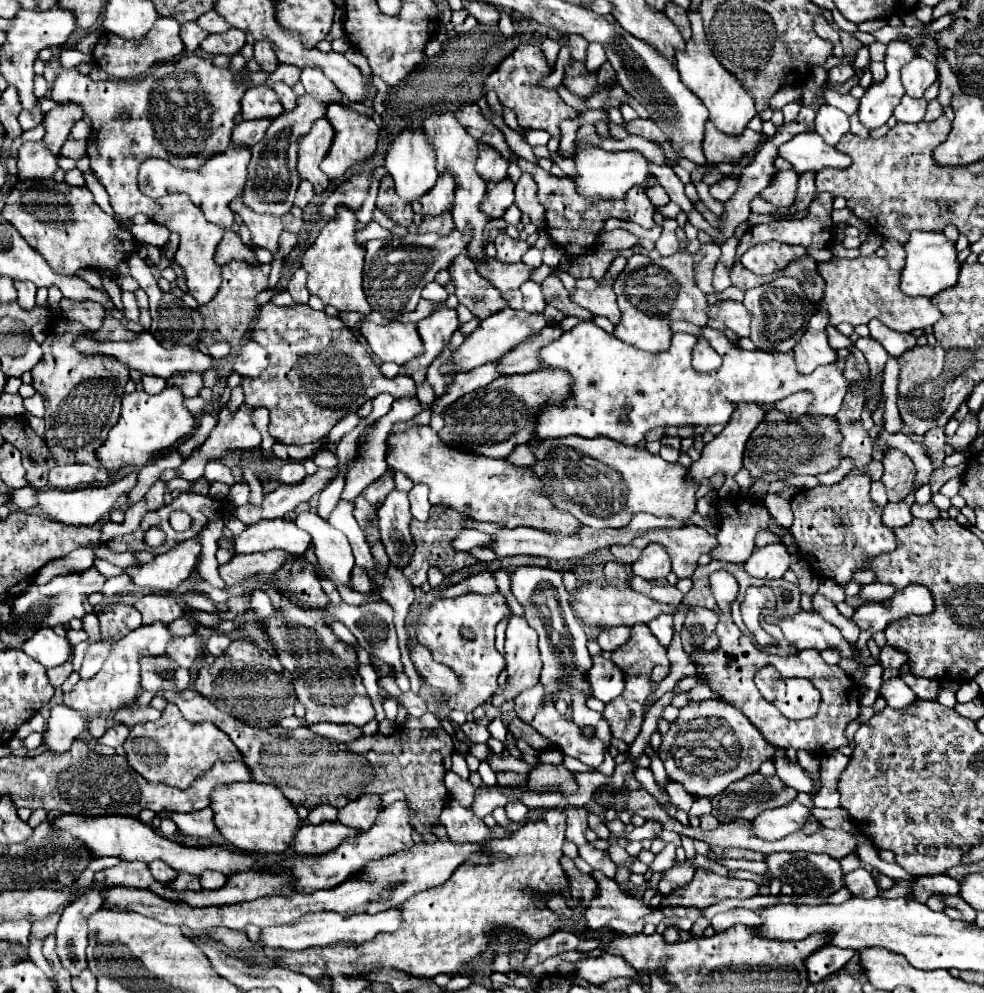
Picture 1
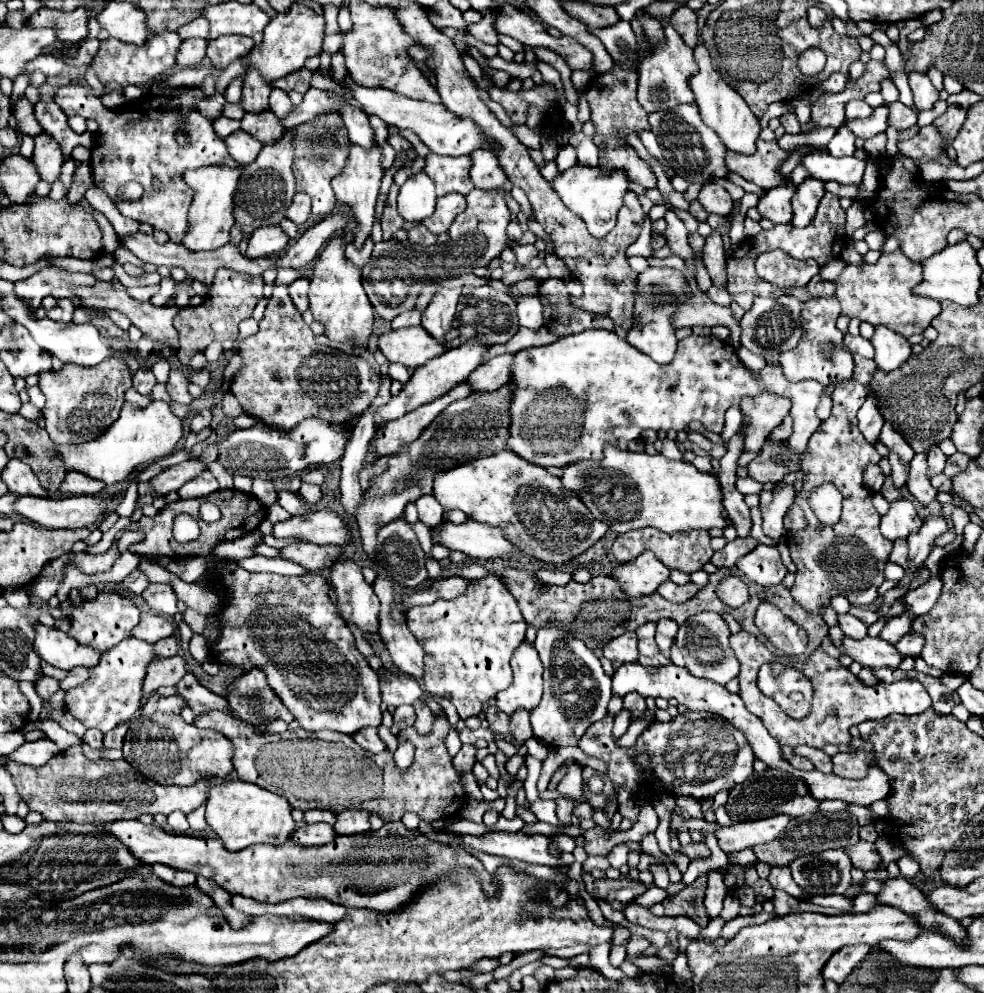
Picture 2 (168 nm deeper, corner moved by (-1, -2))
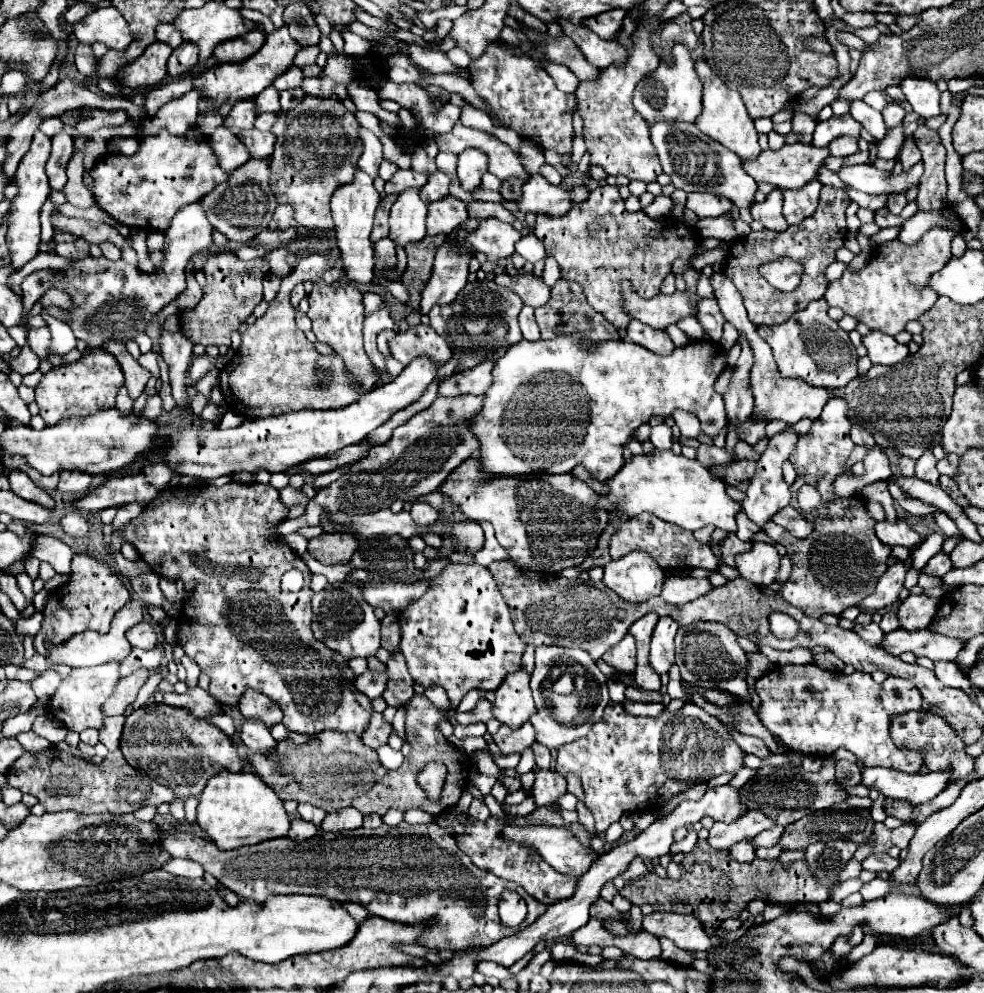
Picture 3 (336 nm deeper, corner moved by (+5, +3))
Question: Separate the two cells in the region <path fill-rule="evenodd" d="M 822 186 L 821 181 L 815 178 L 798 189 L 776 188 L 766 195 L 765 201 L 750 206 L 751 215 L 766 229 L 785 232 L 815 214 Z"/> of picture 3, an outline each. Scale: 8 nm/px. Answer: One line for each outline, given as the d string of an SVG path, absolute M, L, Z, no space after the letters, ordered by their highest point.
M815 178L804 187L783 190L783 215L790 227L802 224L807 217L815 214L822 186L821 181Z
M783 190L770 191L765 201L750 206L750 212L753 219L771 231L785 232L790 227L783 215Z

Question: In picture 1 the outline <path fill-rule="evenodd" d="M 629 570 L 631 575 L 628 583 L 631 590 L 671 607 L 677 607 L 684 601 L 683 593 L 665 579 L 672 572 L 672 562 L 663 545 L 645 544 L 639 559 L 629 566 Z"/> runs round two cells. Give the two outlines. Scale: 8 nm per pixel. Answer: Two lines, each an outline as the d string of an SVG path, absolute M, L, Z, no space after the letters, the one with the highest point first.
M659 543L645 544L639 559L629 566L632 575L640 576L646 580L667 578L672 572L671 557L667 549Z
M631 574L628 583L631 590L671 607L677 607L684 601L683 593L676 586L669 584L665 578L646 580Z

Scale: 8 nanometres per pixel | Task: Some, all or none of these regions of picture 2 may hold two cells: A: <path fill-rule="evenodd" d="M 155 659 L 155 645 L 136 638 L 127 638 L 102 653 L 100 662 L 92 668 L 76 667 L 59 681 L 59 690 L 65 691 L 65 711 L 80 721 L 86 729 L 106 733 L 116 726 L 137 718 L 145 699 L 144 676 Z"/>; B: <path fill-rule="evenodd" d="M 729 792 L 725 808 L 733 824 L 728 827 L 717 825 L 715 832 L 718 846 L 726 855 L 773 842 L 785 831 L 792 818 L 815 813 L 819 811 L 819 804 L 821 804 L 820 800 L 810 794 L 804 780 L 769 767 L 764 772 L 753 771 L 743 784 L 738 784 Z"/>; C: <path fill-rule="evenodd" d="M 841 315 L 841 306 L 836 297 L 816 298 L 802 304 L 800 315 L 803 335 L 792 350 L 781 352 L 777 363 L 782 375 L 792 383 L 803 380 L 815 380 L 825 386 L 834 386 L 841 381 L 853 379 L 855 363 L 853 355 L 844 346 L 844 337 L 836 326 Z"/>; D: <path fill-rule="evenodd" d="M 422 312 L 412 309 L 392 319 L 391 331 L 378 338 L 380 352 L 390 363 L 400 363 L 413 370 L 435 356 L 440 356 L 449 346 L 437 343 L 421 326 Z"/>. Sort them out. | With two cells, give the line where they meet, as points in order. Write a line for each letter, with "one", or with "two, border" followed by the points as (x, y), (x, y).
A: two, border (89, 669), (87, 677), (81, 683), (65, 691)
B: two, border (791, 818), (785, 814), (779, 814), (733, 823)
C: one
D: two, border (420, 326), (415, 325), (393, 329)

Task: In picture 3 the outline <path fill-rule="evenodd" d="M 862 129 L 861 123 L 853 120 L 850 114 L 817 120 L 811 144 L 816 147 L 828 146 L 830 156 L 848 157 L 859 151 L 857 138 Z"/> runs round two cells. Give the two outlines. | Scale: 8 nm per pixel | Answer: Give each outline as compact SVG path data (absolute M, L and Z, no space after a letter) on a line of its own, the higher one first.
M850 114L840 117L833 116L824 121L817 120L811 144L816 145L816 147L826 147L833 142L833 139L843 135L858 138L862 129L861 123L853 120Z
M848 135L833 139L833 142L827 146L829 155L834 157L848 157L859 151L857 138Z

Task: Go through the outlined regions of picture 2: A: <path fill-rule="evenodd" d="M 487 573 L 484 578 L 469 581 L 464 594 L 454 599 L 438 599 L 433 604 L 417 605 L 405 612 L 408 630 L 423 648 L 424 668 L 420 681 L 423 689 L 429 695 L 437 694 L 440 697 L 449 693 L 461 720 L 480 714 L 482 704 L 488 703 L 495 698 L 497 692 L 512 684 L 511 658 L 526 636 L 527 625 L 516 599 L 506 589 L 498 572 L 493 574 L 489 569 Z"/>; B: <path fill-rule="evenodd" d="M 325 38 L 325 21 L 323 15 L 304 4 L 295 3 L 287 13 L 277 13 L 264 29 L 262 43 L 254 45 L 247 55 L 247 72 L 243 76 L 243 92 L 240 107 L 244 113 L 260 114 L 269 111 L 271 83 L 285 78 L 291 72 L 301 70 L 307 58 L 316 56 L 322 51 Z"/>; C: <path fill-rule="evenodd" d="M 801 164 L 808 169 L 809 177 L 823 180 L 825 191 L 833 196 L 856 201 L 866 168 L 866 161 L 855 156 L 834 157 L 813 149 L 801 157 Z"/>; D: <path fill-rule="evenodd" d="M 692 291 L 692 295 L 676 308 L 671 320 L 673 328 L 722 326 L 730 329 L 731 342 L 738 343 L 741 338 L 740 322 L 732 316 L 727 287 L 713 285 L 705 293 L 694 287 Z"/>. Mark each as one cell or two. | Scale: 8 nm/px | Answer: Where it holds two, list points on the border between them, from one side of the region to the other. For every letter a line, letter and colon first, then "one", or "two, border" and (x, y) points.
A: one
B: two, border (248, 67), (255, 67), (270, 83)
C: two, border (825, 183), (828, 180), (834, 180), (840, 183), (859, 186)
D: two, border (705, 292), (715, 303), (728, 307)

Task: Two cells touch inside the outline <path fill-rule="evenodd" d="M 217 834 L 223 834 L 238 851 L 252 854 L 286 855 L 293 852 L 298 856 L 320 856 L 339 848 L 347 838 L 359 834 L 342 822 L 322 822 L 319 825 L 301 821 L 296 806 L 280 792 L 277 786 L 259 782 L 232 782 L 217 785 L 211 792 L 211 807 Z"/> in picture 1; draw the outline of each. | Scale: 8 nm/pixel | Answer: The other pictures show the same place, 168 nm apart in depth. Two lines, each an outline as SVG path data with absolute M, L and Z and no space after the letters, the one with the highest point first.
M232 782L217 785L211 792L211 807L217 834L223 834L238 851L252 854L286 855L292 852L293 841L303 821L296 806L280 792L277 786L259 782Z
M304 821L293 841L292 852L302 857L320 856L336 850L347 838L359 833L360 830L350 829L338 821L319 825Z

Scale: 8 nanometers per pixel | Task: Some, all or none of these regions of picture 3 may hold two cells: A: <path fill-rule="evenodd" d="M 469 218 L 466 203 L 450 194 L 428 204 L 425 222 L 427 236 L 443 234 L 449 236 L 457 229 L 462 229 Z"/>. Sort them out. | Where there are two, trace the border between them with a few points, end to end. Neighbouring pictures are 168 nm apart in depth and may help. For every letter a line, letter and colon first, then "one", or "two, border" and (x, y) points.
A: one

